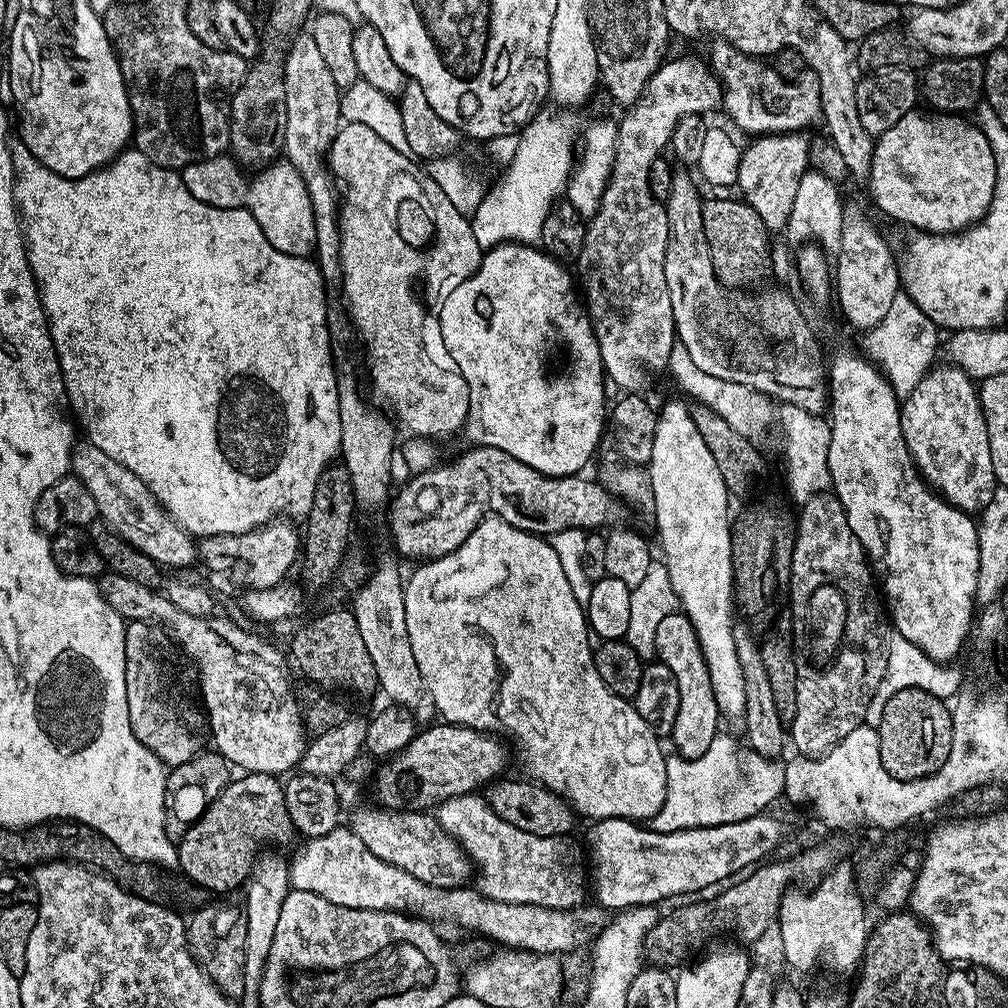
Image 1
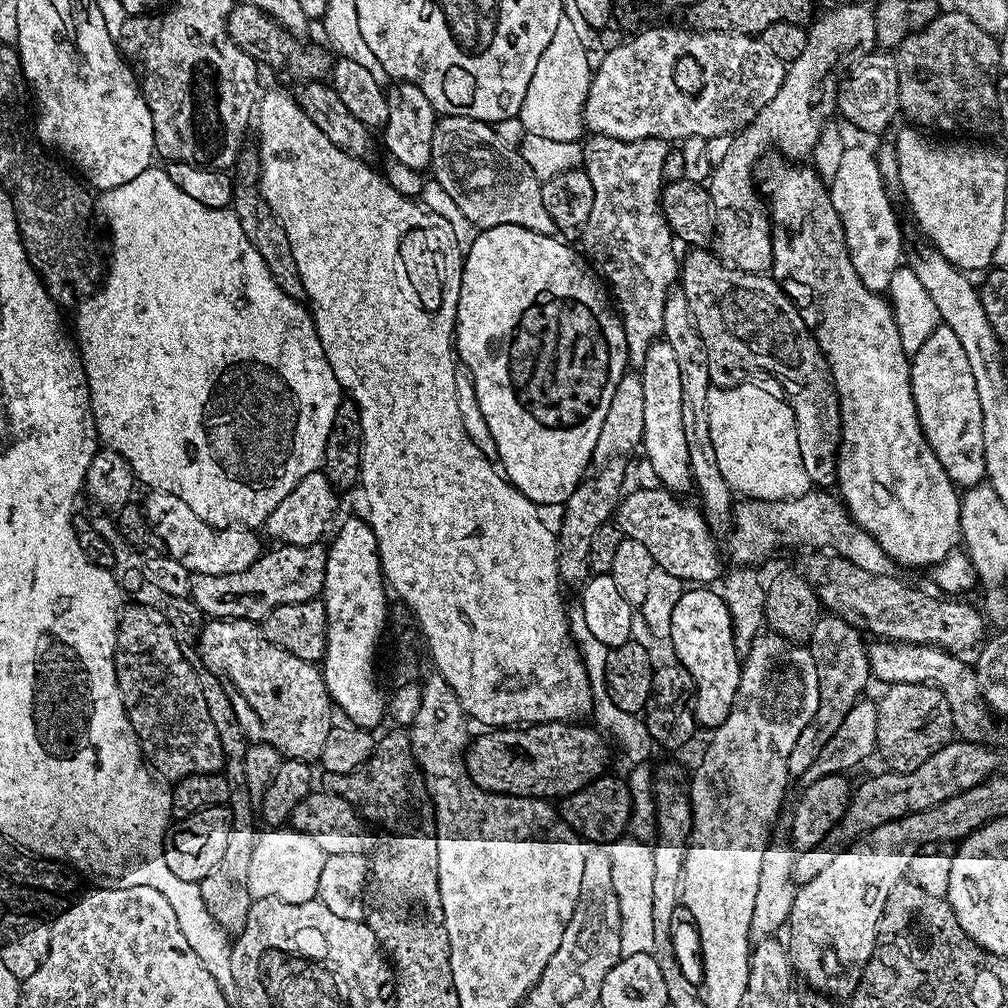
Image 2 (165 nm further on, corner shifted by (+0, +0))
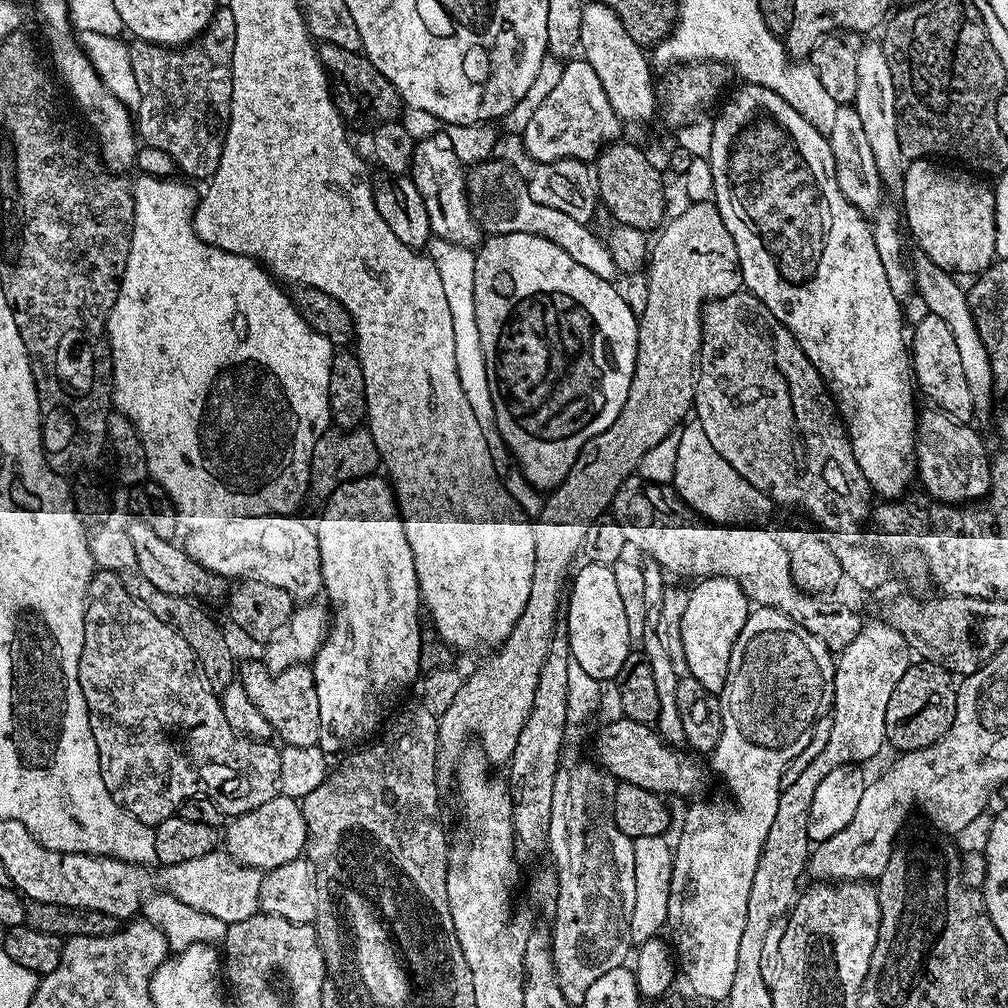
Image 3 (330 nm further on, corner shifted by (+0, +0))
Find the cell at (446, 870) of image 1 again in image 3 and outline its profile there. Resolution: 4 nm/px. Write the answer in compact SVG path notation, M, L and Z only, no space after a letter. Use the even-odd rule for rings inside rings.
M278 794L270 802L262 802L254 810L235 817L227 825L226 851L240 864L261 870L271 870L291 860L301 859L308 842L308 827L299 799Z

